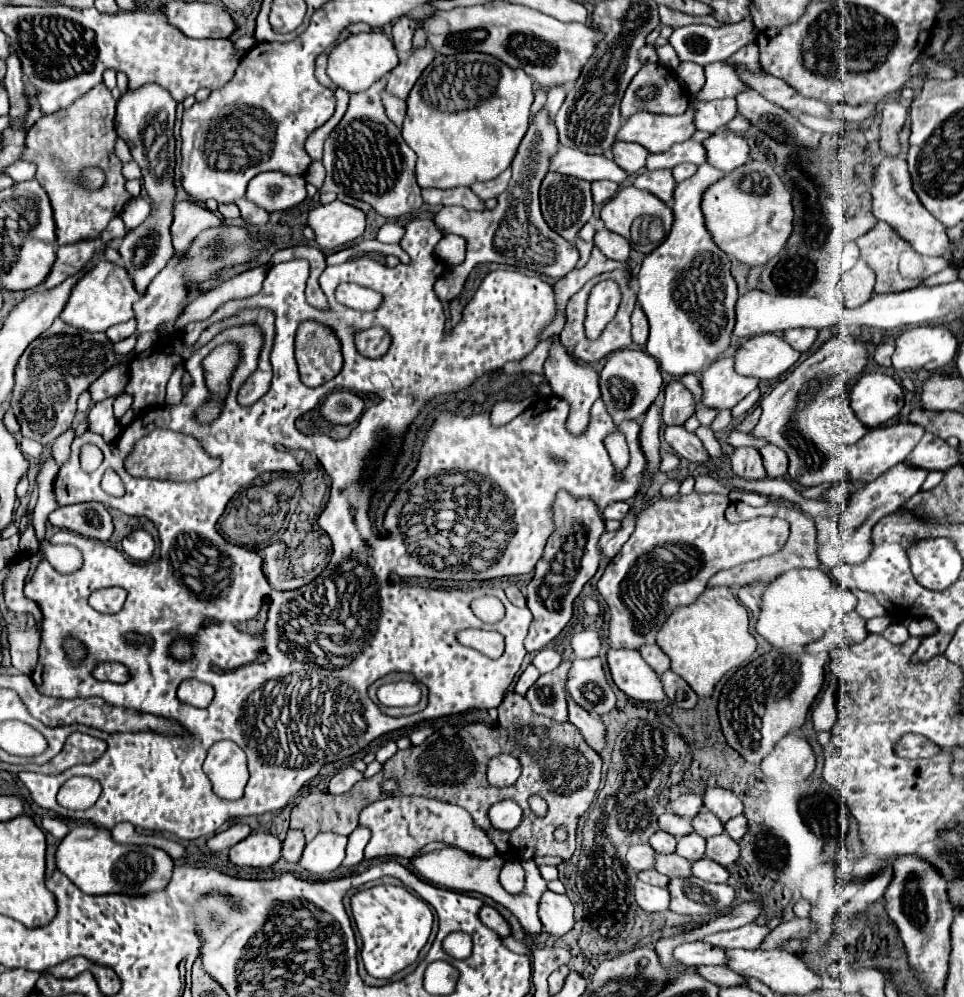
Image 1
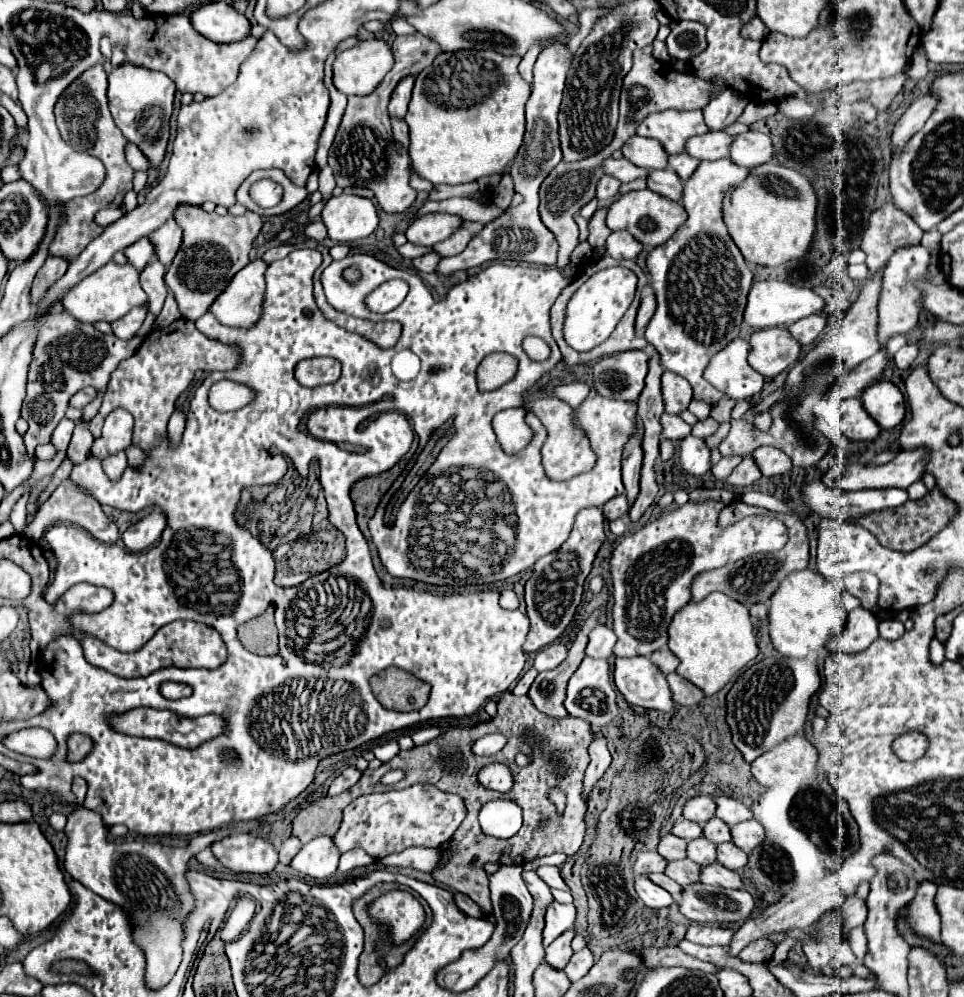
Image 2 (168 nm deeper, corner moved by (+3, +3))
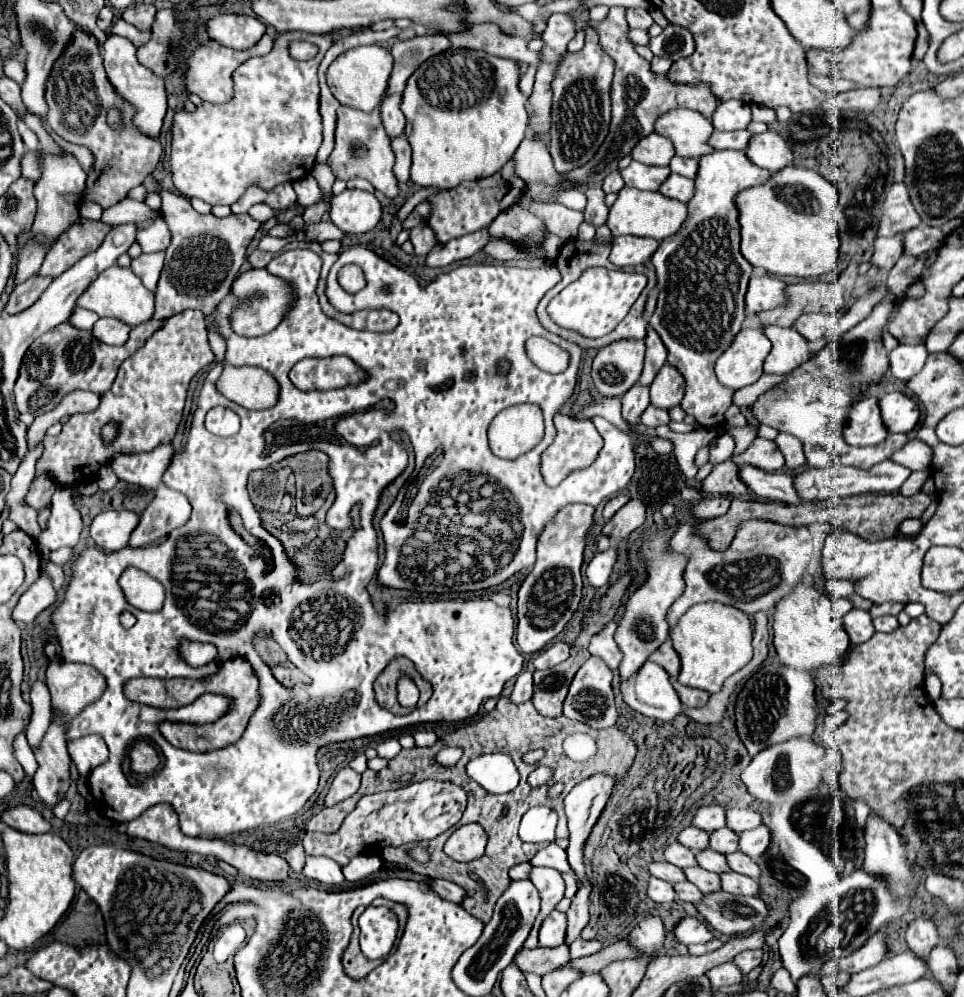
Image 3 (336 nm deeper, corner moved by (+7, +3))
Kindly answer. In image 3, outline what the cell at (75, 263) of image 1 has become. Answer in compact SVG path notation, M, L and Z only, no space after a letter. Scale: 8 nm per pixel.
M34 275L34 277L26 279L22 285L16 285L14 291L10 293L10 301L6 305L6 313L14 315L14 313L20 313L20 311L28 309L30 305L34 305L38 301L38 297L42 295L42 291L50 283L52 283L52 277Z

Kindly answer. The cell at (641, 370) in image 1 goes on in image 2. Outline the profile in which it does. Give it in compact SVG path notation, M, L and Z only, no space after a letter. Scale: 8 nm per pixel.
M622 351L602 357L594 365L594 389L612 399L636 401L648 373L646 351Z

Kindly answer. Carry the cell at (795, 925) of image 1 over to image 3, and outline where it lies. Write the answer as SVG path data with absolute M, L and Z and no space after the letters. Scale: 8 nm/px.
M762 949L742 951L738 957L734 957L734 963L742 973L750 973L754 967L758 967L762 963Z

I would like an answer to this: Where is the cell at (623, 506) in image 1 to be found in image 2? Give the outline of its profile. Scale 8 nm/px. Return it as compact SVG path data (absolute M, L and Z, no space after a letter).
M618 495L618 497L610 499L610 501L604 505L604 517L606 517L608 521L614 521L614 519L626 515L626 509L628 509L628 507L630 507L630 505L628 505L628 501L626 501L626 495Z

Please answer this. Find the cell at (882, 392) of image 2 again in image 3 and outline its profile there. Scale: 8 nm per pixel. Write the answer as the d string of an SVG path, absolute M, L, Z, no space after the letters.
M886 393L878 399L880 415L890 433L908 433L916 427L920 411L912 399L902 393Z

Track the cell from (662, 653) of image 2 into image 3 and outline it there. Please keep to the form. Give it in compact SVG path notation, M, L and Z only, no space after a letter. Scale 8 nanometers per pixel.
M670 639L650 655L650 661L658 663L670 677L678 677L678 671L680 671L680 659L678 659L678 653L672 649Z

